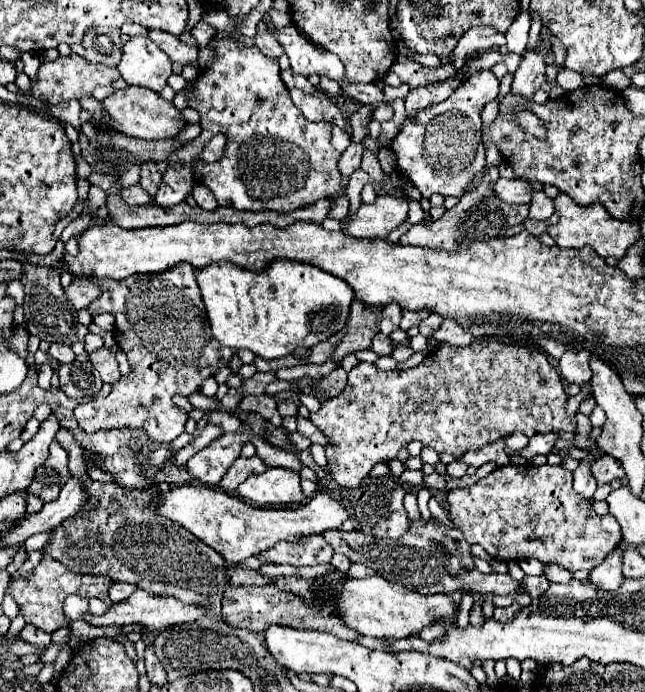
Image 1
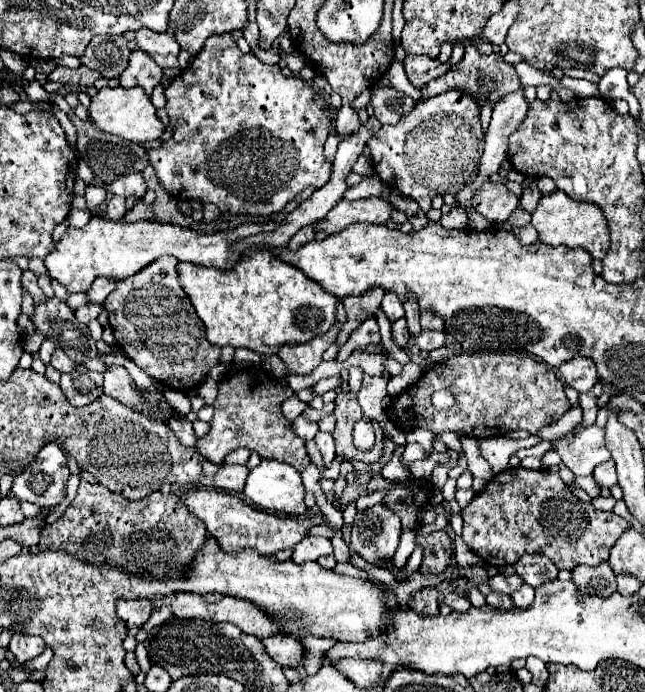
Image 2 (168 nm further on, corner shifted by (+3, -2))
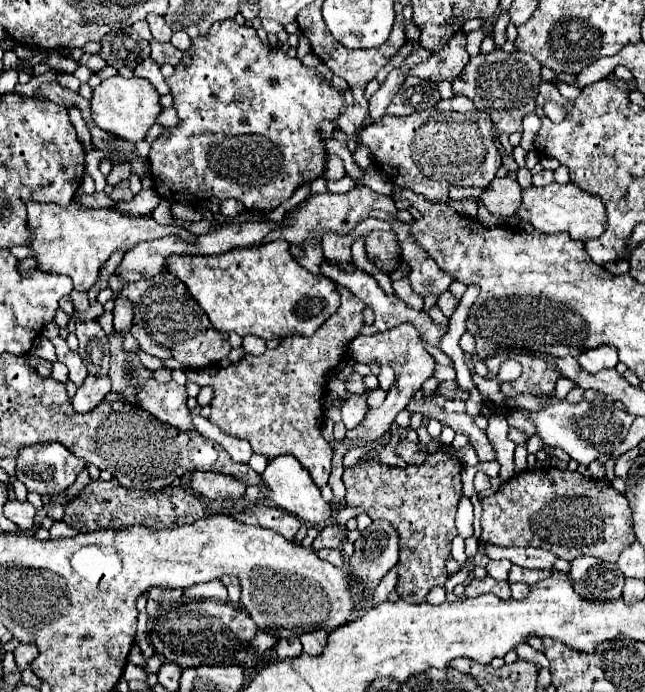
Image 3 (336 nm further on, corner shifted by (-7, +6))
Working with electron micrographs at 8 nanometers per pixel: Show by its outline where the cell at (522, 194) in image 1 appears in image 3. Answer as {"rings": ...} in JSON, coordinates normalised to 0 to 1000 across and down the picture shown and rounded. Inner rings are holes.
{"rings":[[[766,257],[760,269],[747,277],[744,292],[757,301],[763,312],[794,312],[809,292],[809,272],[794,257]]]}

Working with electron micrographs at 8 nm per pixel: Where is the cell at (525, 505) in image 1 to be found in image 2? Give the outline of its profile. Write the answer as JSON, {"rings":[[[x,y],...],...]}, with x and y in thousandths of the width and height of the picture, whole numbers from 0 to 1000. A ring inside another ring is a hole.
{"rings":[[[788,676],[766,688],[732,725],[716,734],[716,780],[750,815],[778,821],[812,801],[843,801],[865,824],[890,824],[899,815],[927,818],[943,809],[946,792],[974,766],[974,754],[952,740],[930,740],[896,723],[868,685],[853,679]]]}

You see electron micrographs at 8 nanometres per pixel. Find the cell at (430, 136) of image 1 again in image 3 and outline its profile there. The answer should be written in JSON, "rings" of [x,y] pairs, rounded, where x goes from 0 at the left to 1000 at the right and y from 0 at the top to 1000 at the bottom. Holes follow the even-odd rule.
{"rings":[[[704,139],[701,145],[682,145],[670,159],[642,162],[636,168],[605,168],[598,165],[589,179],[571,179],[555,194],[555,208],[571,211],[580,223],[586,243],[620,272],[633,272],[654,280],[664,289],[695,292],[698,269],[744,269],[753,272],[775,243],[775,223],[763,205],[763,173],[753,162],[741,162],[732,145],[719,139]]]}

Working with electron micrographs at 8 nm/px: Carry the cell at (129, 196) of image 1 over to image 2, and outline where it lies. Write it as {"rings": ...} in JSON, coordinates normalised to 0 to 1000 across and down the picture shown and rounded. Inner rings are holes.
{"rings":[[[177,283],[167,298],[164,298],[164,312],[174,318],[189,318],[189,312],[195,309],[195,295],[192,295],[192,283]]]}

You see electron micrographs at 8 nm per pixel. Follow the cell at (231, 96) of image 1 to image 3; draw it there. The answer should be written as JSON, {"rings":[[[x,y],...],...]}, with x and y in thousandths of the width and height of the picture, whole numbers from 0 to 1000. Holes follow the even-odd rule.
{"rings":[[[341,29],[341,32],[329,35],[322,49],[298,58],[291,81],[285,75],[276,95],[270,95],[270,107],[257,118],[264,124],[264,136],[270,142],[267,153],[279,171],[279,179],[273,185],[251,185],[251,194],[236,205],[236,214],[229,223],[239,275],[248,286],[264,289],[264,292],[295,292],[295,295],[310,295],[313,289],[322,289],[322,286],[338,286],[338,289],[363,286],[363,289],[375,292],[384,303],[419,306],[425,301],[431,301],[440,289],[447,289],[459,272],[465,272],[468,266],[478,266],[478,263],[484,263],[502,251],[505,217],[502,217],[502,202],[496,199],[493,179],[499,173],[521,173],[524,171],[524,165],[533,156],[533,139],[512,118],[499,116],[484,98],[474,98],[462,84],[450,84],[437,69],[425,69],[419,64],[409,64],[391,38],[372,38],[366,29]]]}

